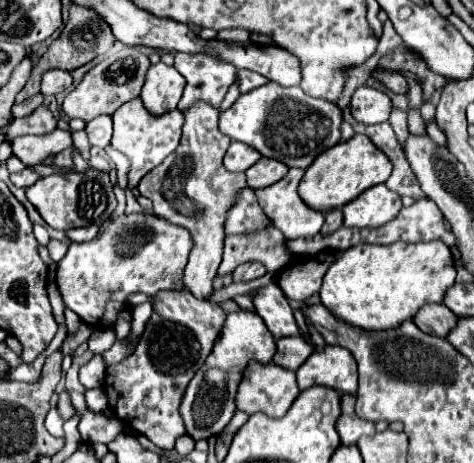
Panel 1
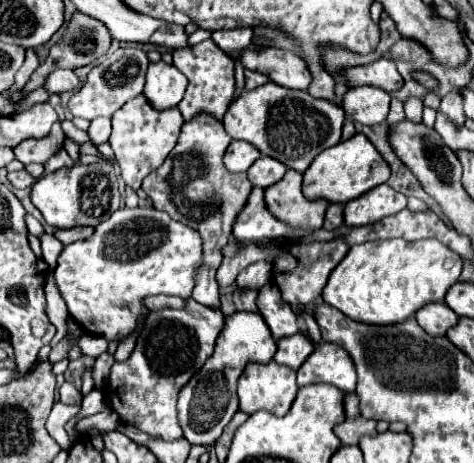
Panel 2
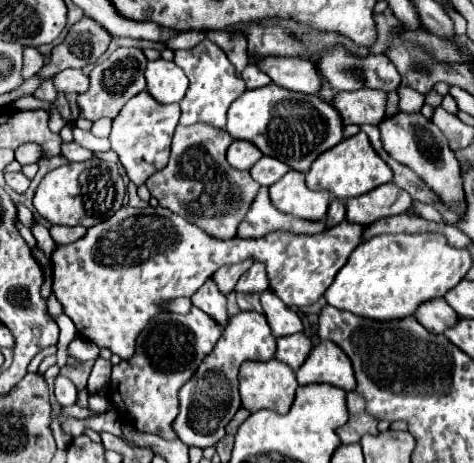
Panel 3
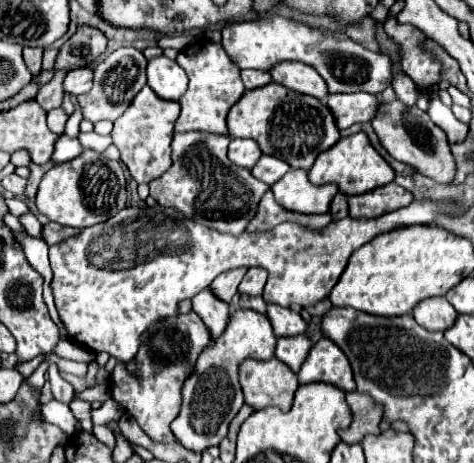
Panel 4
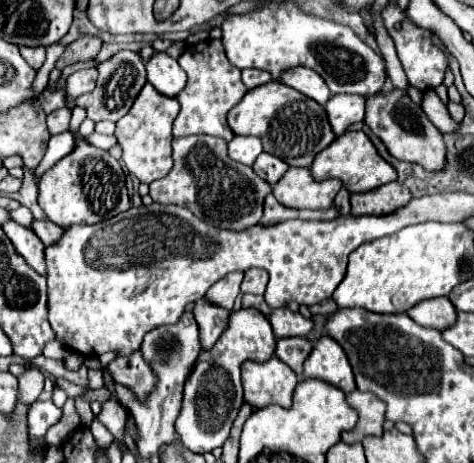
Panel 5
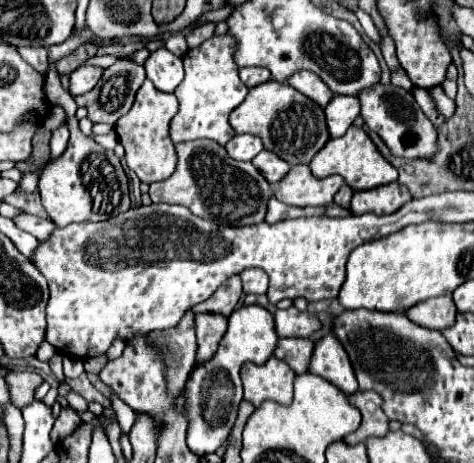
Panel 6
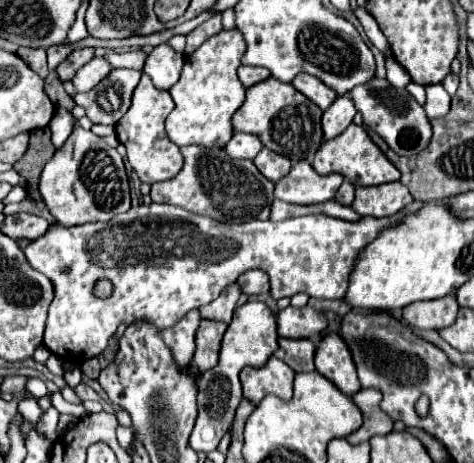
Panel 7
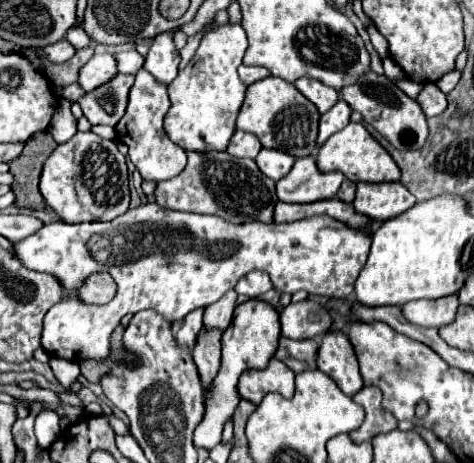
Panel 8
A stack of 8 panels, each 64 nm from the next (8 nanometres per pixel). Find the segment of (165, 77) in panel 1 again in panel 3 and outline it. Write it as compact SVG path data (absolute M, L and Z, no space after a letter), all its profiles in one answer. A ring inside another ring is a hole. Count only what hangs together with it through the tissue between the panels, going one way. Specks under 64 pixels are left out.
M164 58L148 62L146 82L148 82L148 92L160 104L180 102L188 88L188 78L186 78L184 70Z

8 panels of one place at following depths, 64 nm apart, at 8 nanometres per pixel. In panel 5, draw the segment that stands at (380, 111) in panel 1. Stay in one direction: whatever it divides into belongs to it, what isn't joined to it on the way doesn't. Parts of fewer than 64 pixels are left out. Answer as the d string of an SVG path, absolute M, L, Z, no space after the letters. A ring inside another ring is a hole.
M332 96L326 102L328 122L336 136L342 136L354 122L364 120L364 96Z

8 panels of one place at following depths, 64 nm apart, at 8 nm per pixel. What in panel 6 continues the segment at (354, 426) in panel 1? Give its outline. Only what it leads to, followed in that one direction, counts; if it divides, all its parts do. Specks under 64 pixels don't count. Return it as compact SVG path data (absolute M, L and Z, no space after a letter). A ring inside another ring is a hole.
M354 392L350 398L350 404L354 404L362 412L362 424L356 432L344 436L346 444L360 444L366 442L370 436L384 436L390 430L390 420L382 410L382 396L376 392Z

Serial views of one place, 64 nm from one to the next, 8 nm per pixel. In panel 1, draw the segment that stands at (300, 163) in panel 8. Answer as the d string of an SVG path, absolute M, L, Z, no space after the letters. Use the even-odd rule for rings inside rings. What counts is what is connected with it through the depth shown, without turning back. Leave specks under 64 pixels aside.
M290 168L288 174L282 180L278 180L276 184L256 190L256 196L258 196L266 216L274 222L276 228L282 230L286 240L294 240L294 238L302 238L302 236L314 236L320 232L320 228L324 224L324 212L316 212L314 208L308 208L298 194L298 184L300 184L302 176L304 176L304 170Z

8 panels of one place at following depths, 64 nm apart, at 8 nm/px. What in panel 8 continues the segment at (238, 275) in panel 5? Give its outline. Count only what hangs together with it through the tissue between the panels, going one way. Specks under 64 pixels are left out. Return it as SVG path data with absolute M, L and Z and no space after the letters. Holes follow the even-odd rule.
M226 292L216 304L210 304L204 312L204 328L206 330L226 330L232 322L232 312L236 308L236 292Z

